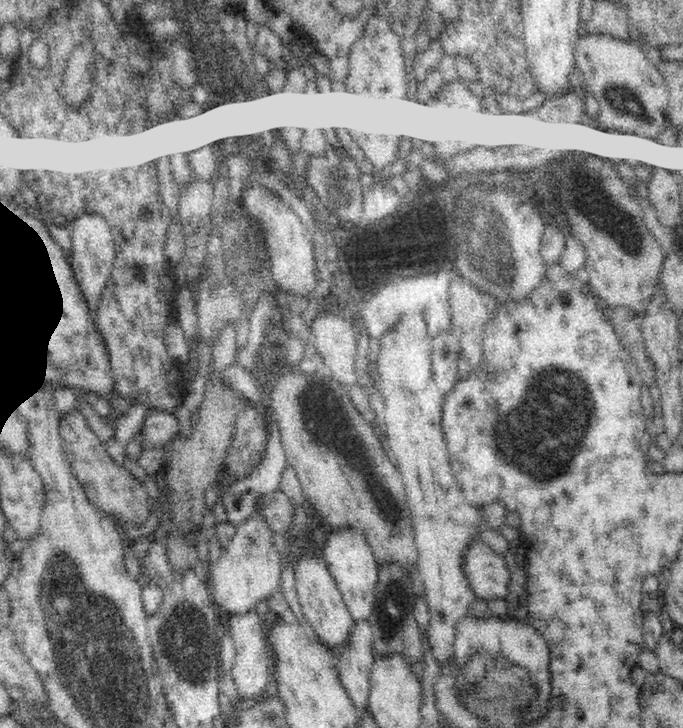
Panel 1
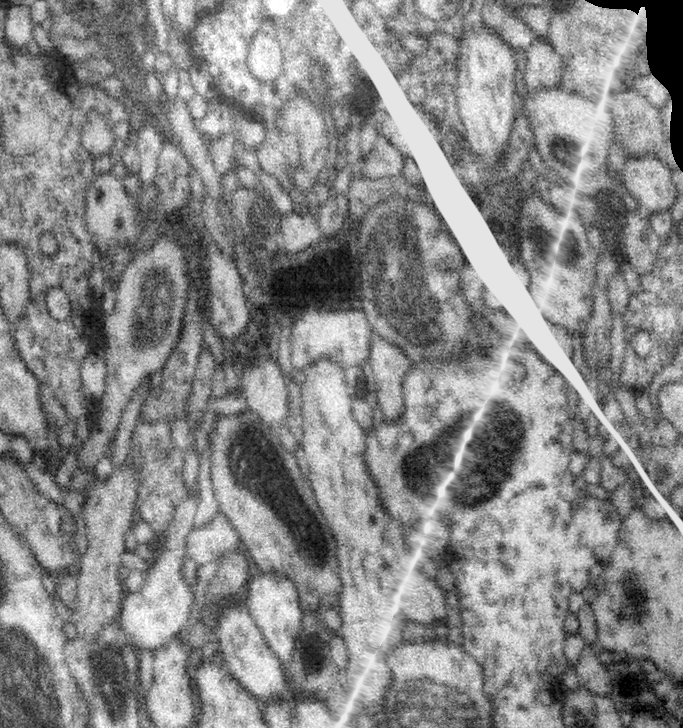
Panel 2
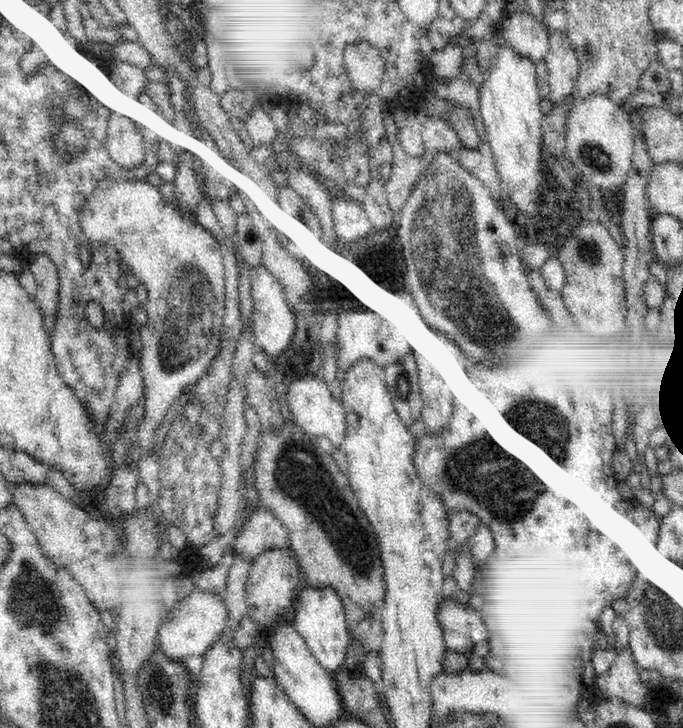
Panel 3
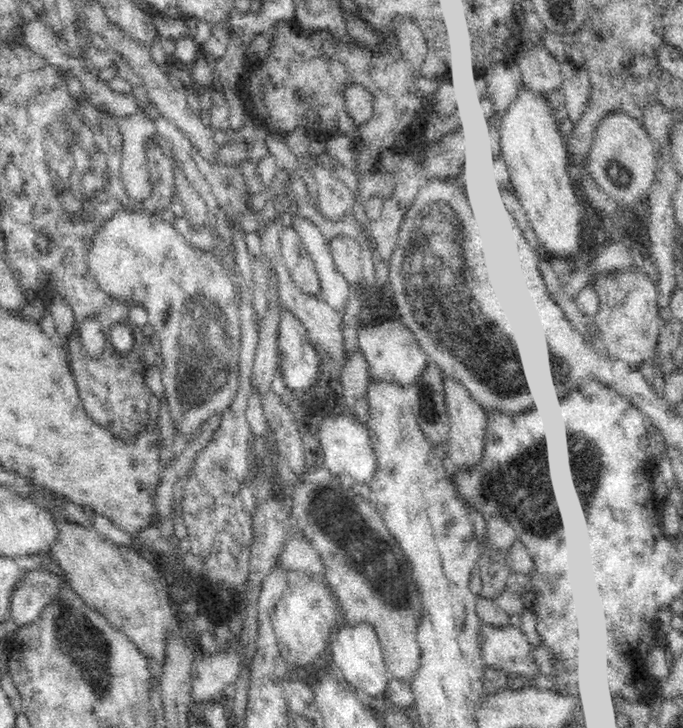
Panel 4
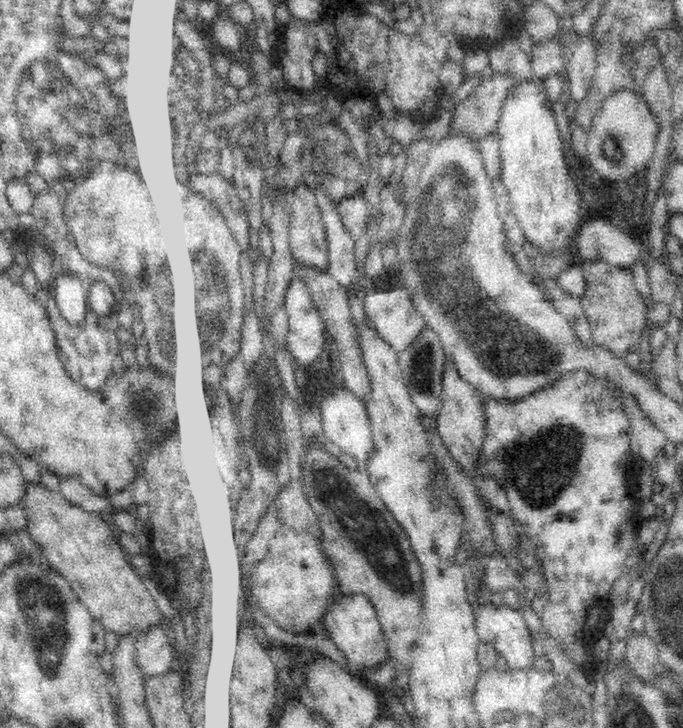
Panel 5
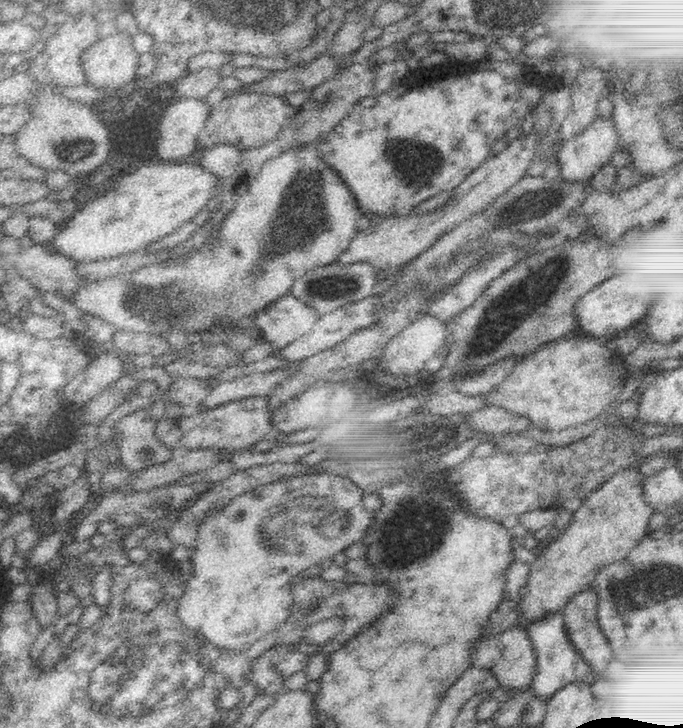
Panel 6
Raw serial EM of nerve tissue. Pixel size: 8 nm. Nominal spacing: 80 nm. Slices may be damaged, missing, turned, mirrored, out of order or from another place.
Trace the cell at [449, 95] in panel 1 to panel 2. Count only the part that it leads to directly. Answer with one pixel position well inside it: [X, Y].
[385, 160]

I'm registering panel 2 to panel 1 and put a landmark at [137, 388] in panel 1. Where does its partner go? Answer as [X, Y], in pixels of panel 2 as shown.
[56, 421]

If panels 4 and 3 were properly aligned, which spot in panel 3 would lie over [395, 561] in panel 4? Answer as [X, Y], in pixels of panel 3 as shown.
[368, 536]

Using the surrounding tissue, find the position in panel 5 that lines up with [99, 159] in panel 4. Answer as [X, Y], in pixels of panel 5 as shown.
[75, 117]

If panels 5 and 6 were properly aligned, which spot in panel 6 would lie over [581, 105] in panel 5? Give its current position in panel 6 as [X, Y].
[48, 190]

